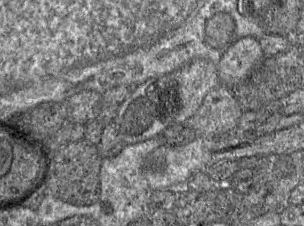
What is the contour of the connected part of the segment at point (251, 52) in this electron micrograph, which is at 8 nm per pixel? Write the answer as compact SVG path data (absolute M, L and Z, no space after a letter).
M244 37L237 40L217 64L221 85L229 87L243 82L263 57L259 39Z

